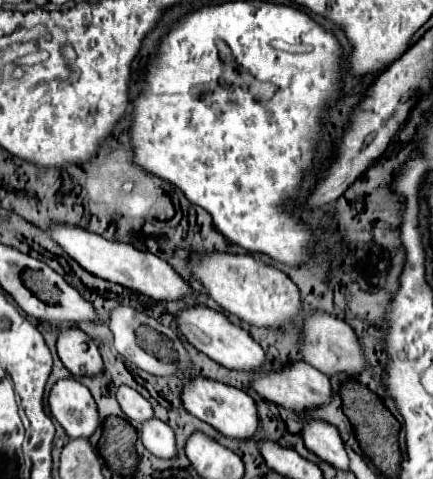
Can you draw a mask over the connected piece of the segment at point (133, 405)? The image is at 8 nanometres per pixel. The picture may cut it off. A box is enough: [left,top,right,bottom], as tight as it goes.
[116,386,154,424]

